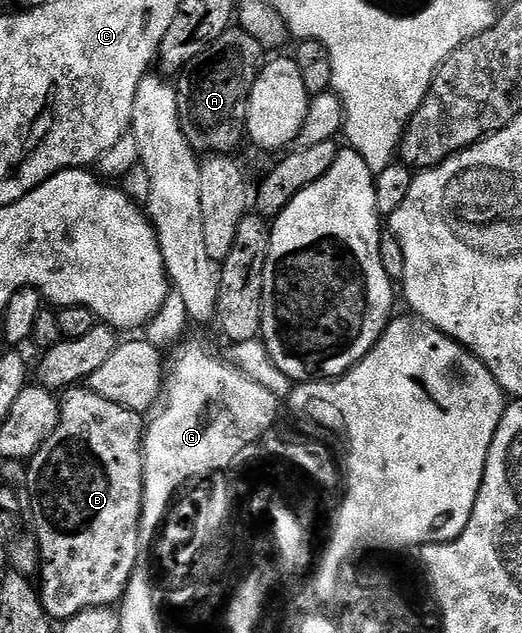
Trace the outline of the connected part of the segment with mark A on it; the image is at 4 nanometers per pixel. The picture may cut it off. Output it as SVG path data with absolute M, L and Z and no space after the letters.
M238 26L227 29L221 38L217 38L193 62L183 69L177 80L179 90L179 117L181 130L191 147L199 154L231 154L242 140L245 140L245 125L249 110L249 94L253 82L257 82L259 71L265 63L265 49L250 34Z

